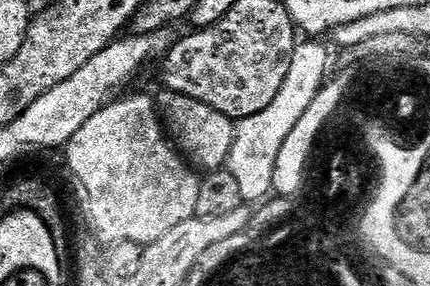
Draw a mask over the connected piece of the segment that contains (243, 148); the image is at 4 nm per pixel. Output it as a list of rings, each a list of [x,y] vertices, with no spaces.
[[[297,42],[288,60],[289,73],[278,92],[278,97],[262,112],[235,124],[236,136],[232,142],[226,170],[237,179],[238,189],[242,189],[242,197],[249,204],[259,204],[273,194],[274,165],[278,161],[278,153],[282,153],[286,137],[290,137],[294,125],[298,125],[302,113],[310,109],[310,101],[314,101],[314,97],[329,78],[328,51],[320,43],[323,42]]]

